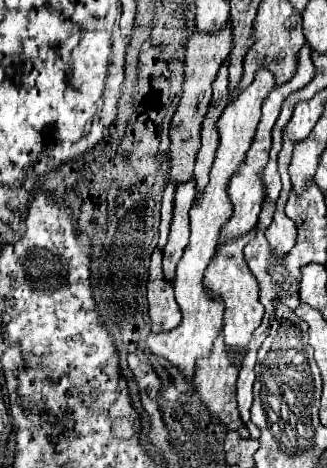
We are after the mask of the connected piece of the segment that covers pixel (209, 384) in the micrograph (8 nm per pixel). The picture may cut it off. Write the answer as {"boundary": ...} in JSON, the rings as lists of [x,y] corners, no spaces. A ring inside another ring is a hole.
{"boundary":[[[219,333],[219,337],[215,339],[215,345],[211,349],[211,355],[205,359],[199,359],[195,363],[195,377],[193,383],[199,391],[201,401],[205,403],[205,407],[209,409],[211,415],[215,415],[221,423],[225,423],[229,429],[239,431],[241,437],[249,437],[247,427],[243,427],[243,421],[239,417],[239,409],[237,409],[237,401],[235,401],[235,389],[237,389],[237,373],[239,367],[235,365],[235,361],[231,361],[231,357],[227,355],[227,347],[223,345],[223,333]]]}

